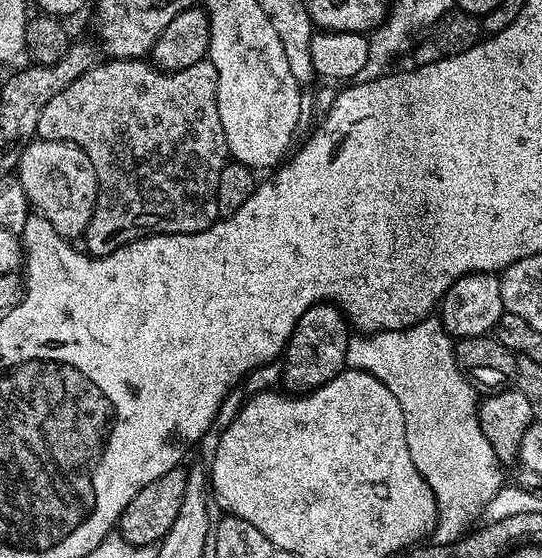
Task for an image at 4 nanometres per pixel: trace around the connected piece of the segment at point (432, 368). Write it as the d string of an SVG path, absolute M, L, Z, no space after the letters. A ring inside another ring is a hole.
M429 317L401 331L353 334L346 345L346 364L353 371L365 371L378 377L378 381L382 381L382 385L386 385L386 389L390 389L390 393L398 397L398 405L402 405L402 417L406 425L406 445L410 461L414 461L414 469L418 469L436 498L436 528L431 533L431 542L455 542L473 526L472 515L479 511L481 514L500 490L502 464L496 458L490 441L486 441L486 433L482 433L477 388L456 364L454 343L445 331L444 324L439 318Z

